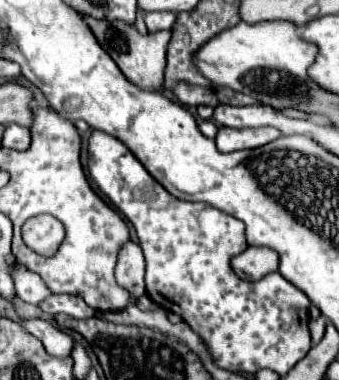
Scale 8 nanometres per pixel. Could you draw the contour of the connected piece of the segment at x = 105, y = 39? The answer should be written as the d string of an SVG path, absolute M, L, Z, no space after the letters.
M82 17L82 19L98 39L100 47L116 61L116 65L120 67L120 71L126 75L128 81L132 81L142 89L162 89L166 47L171 39L170 30L140 35L140 31L126 21L106 21L106 19L94 19L94 17Z

